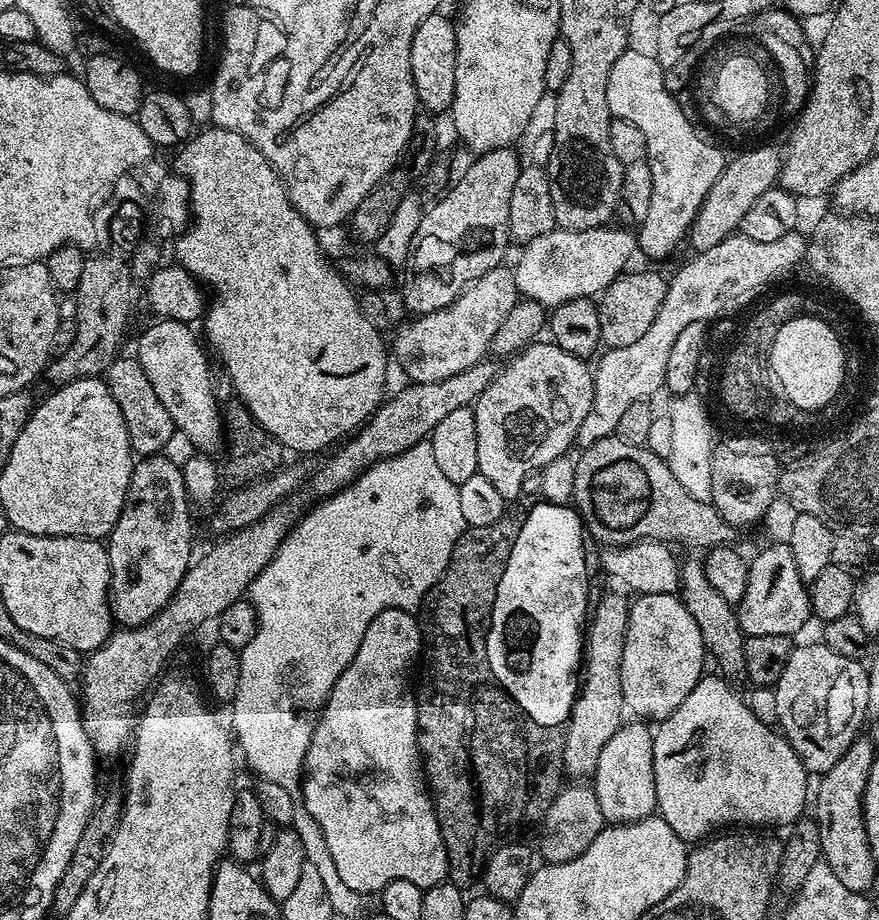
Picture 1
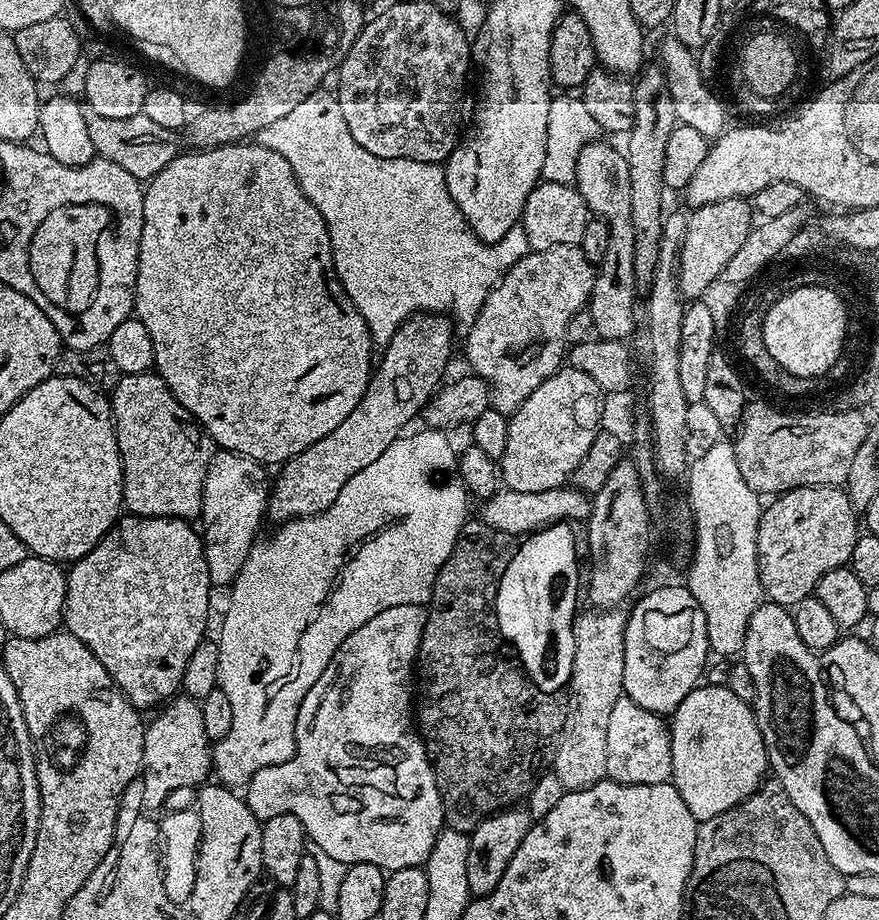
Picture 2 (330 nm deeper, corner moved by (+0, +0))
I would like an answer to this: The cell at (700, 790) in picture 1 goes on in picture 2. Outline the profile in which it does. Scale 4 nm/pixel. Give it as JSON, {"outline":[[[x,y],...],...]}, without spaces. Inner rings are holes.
{"outline":[[[701,683],[670,716],[672,734],[672,775],[670,783],[682,794],[682,802],[694,814],[697,822],[709,820],[734,806],[738,806],[750,794],[760,789],[769,775],[768,751],[764,745],[764,735],[756,721],[753,705],[742,702],[727,684],[712,685]]]}

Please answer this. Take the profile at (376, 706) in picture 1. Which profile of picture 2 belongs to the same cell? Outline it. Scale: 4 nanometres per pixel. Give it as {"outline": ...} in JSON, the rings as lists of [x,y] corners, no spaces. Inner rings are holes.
{"outline":[[[422,604],[390,606],[390,610],[382,610],[382,614],[374,614],[370,622],[358,626],[358,630],[354,630],[354,634],[350,634],[350,638],[346,638],[346,642],[338,646],[334,658],[330,658],[326,670],[322,670],[322,678],[318,678],[318,682],[310,686],[306,698],[302,698],[300,703],[296,719],[296,753],[286,762],[260,768],[246,785],[248,809],[256,815],[257,820],[263,822],[278,814],[294,814],[294,818],[302,822],[305,837],[312,844],[322,846],[322,850],[326,850],[330,858],[338,858],[338,862],[343,864],[370,863],[383,868],[385,873],[427,865],[430,854],[434,850],[434,842],[446,827],[436,775],[428,760],[428,751],[424,749],[424,741],[420,739],[414,727],[414,665],[427,617],[428,609]]]}

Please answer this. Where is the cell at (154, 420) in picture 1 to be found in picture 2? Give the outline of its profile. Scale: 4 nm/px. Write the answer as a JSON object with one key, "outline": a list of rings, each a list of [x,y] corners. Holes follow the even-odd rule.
{"outline":[[[155,371],[121,375],[110,393],[120,465],[124,468],[123,507],[133,516],[191,521],[199,517],[202,486],[214,455],[212,440],[170,394]]]}

